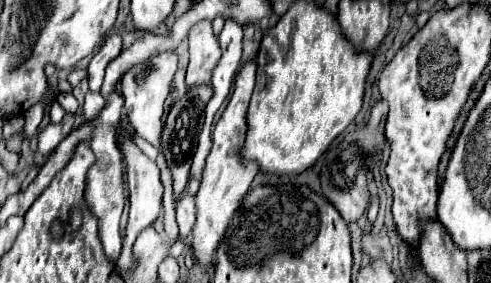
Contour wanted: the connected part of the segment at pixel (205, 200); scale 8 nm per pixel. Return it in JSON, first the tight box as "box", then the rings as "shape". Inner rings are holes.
{"box":[193,61,259,267],"shape":[[[247,61],[241,67],[241,71],[237,73],[231,101],[229,101],[225,113],[221,115],[221,119],[215,125],[213,147],[211,147],[211,153],[207,157],[207,165],[205,165],[205,171],[203,171],[203,181],[201,181],[199,191],[195,195],[197,221],[195,221],[195,227],[193,227],[193,251],[195,251],[195,257],[199,259],[199,263],[203,267],[213,265],[215,249],[217,249],[231,217],[235,215],[241,199],[249,191],[253,177],[259,171],[255,161],[249,161],[249,159],[239,155],[241,149],[243,149],[243,143],[245,143],[245,133],[247,133],[247,105],[249,105],[251,91],[253,91],[253,85],[255,85],[255,73],[257,73],[255,67],[257,67],[255,61]]]}

